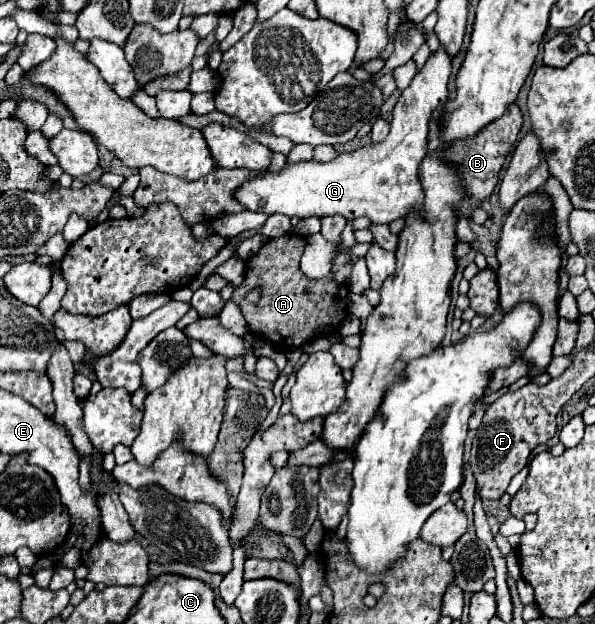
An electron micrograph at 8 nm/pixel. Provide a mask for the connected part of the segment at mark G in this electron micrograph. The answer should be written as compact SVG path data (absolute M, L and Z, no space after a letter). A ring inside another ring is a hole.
M439 49L429 57L425 67L413 77L411 85L401 93L395 109L393 109L393 121L391 131L383 143L367 145L361 149L355 149L351 153L341 153L333 157L327 163L321 161L299 161L299 163L285 163L281 171L267 169L263 175L249 179L235 191L235 199L245 205L249 211L259 211L265 215L271 213L283 213L287 217L325 217L325 215L343 215L347 217L369 217L373 223L389 225L395 219L405 219L411 211L417 211L423 207L423 189L417 177L419 163L427 155L427 133L429 133L429 119L437 105L447 101L447 81L451 75L451 57Z

